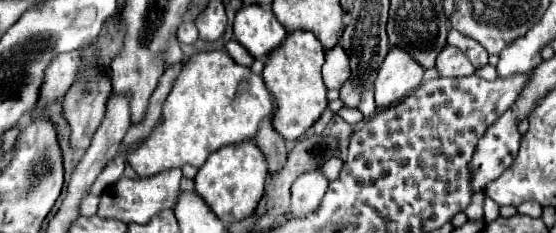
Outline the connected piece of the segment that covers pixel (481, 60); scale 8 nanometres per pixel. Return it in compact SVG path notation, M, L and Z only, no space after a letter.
M451 28L449 30L449 36L447 36L447 44L461 48L467 54L467 58L471 60L471 64L473 64L475 70L481 70L481 68L487 66L489 54L487 54L487 50L477 40L473 40L473 38L465 36L465 34L459 34L457 30Z

